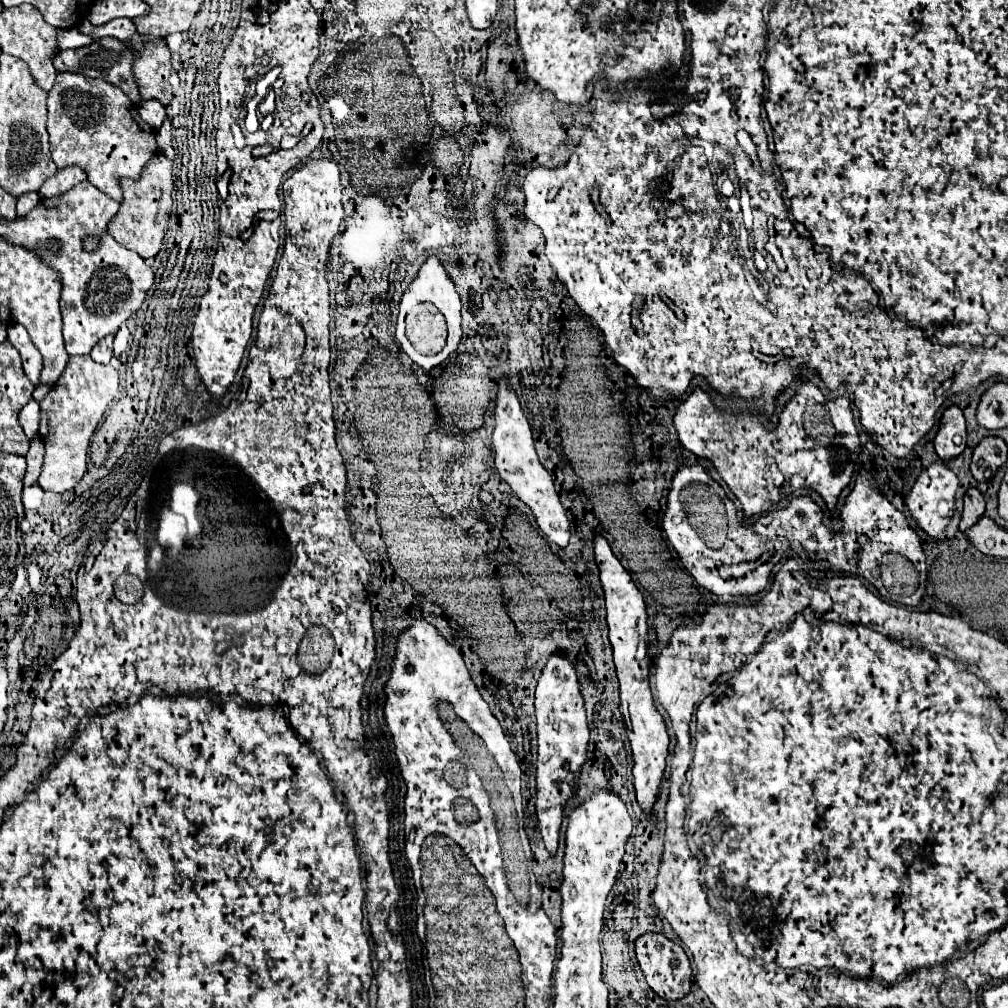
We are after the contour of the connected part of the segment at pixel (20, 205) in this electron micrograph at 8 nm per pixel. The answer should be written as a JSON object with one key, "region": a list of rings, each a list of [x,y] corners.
{"region":[[[25,193],[17,199],[17,219],[27,215],[27,211],[31,211],[35,205],[39,203],[39,195],[37,193]]]}

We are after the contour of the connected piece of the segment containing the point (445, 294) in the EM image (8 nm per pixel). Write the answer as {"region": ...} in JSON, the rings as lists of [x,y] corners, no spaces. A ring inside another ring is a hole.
{"region":[[[429,255],[427,261],[421,265],[417,277],[411,281],[409,289],[403,293],[403,299],[399,303],[401,309],[405,305],[411,305],[411,299],[425,299],[431,301],[447,319],[449,337],[445,345],[445,357],[457,349],[457,343],[461,339],[461,299],[457,293],[455,283],[451,281],[447,269],[439,261],[439,257]]]}

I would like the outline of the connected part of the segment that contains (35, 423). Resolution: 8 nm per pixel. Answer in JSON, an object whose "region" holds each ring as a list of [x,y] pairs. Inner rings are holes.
{"region":[[[31,399],[31,401],[21,409],[19,421],[21,421],[21,427],[23,427],[23,431],[25,431],[25,435],[27,435],[29,439],[37,437],[37,435],[39,435],[39,431],[37,431],[37,429],[39,429],[39,403]]]}

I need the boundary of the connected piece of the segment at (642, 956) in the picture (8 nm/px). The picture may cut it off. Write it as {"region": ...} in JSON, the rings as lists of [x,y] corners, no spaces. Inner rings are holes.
{"region":[[[643,933],[637,941],[635,941],[635,953],[637,953],[637,961],[639,967],[649,983],[649,987],[663,999],[681,999],[689,993],[691,987],[691,965],[689,965],[689,957],[685,955],[683,947],[671,939],[667,939],[663,933]]]}

